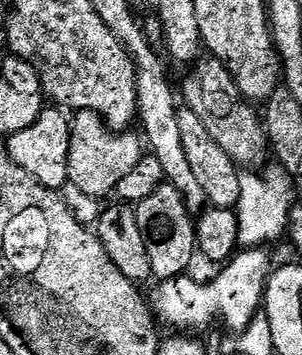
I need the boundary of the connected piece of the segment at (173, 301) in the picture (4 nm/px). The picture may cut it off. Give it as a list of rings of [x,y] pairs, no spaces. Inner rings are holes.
[[[246,248],[233,256],[212,282],[200,284],[191,276],[168,278],[159,281],[149,302],[155,317],[182,332],[200,332],[216,318],[222,320],[233,332],[241,332],[261,309],[266,280],[270,272],[270,258],[262,248]]]

